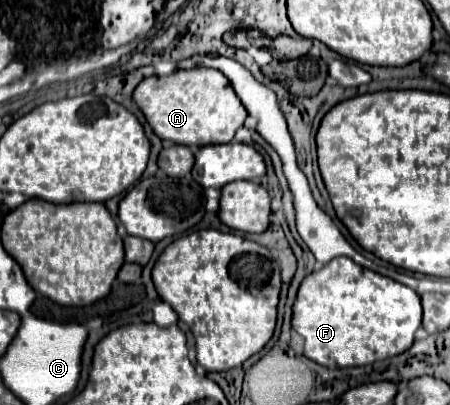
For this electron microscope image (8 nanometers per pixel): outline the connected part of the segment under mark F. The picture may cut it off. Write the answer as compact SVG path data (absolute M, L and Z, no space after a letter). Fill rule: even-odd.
M337 257L329 261L321 271L307 275L299 287L297 301L293 305L293 329L305 339L303 355L325 367L361 367L375 363L377 359L395 357L415 341L415 331L421 327L423 309L419 295L389 277L383 277L371 269L365 269L349 257Z

